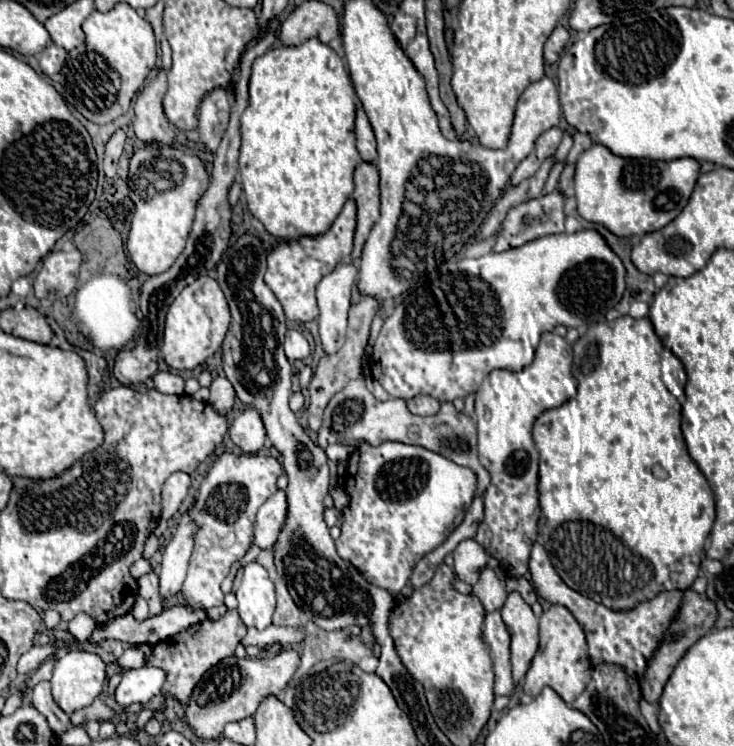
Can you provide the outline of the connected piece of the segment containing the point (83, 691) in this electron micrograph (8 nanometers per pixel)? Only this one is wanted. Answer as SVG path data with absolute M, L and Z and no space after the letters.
M73 649L65 655L59 657L55 671L53 671L53 699L57 701L57 705L71 715L77 709L83 709L87 705L93 703L93 699L103 691L103 683L105 683L105 663L97 653L91 651L83 651L83 649Z

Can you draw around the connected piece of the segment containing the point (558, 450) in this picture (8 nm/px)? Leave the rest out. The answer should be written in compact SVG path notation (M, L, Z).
M629 315L617 317L615 321L595 323L591 325L575 343L573 343L573 377L577 379L577 394L569 403L547 409L533 427L533 441L539 439L539 503L541 503L541 517L539 517L539 543L547 549L549 559L559 573L559 577L575 591L591 597L597 603L603 603L609 609L633 609L635 603L651 599L651 581L653 581L653 597L661 591L671 589L687 589L695 581L701 565L701 551L705 545L705 537L709 537L713 521L715 521L715 499L713 491L695 465L691 461L681 431L681 411L686 400L685 384L687 374L683 363L666 348L657 337L651 321L647 317L633 319Z

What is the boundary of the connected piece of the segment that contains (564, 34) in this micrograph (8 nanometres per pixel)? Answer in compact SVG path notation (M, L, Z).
M557 25L545 43L545 61L555 63L567 43L569 43L569 31L563 25Z

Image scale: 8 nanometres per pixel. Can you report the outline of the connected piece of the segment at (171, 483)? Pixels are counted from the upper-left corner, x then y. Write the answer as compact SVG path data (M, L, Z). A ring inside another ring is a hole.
M173 473L167 481L165 481L165 487L163 487L163 509L161 509L161 517L163 519L169 519L173 517L183 499L189 495L189 487L191 487L191 477L187 473Z

